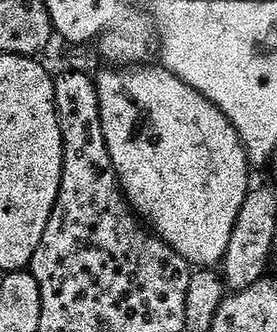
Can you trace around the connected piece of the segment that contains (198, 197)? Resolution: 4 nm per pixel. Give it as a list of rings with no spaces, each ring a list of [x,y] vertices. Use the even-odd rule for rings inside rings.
[[[108,67],[108,70],[101,77],[95,78],[100,96],[100,114],[106,135],[106,145],[116,167],[116,174],[120,179],[120,187],[124,190],[124,196],[128,198],[129,205],[151,226],[156,236],[162,238],[175,253],[188,260],[189,265],[193,267],[219,266],[226,255],[226,247],[230,247],[230,235],[234,231],[234,223],[238,223],[238,211],[242,211],[242,203],[250,188],[248,151],[240,142],[238,131],[230,123],[230,119],[226,119],[226,115],[214,102],[203,97],[198,90],[190,87],[185,81],[178,79],[163,67],[157,67],[157,69],[144,68],[148,67]]]

